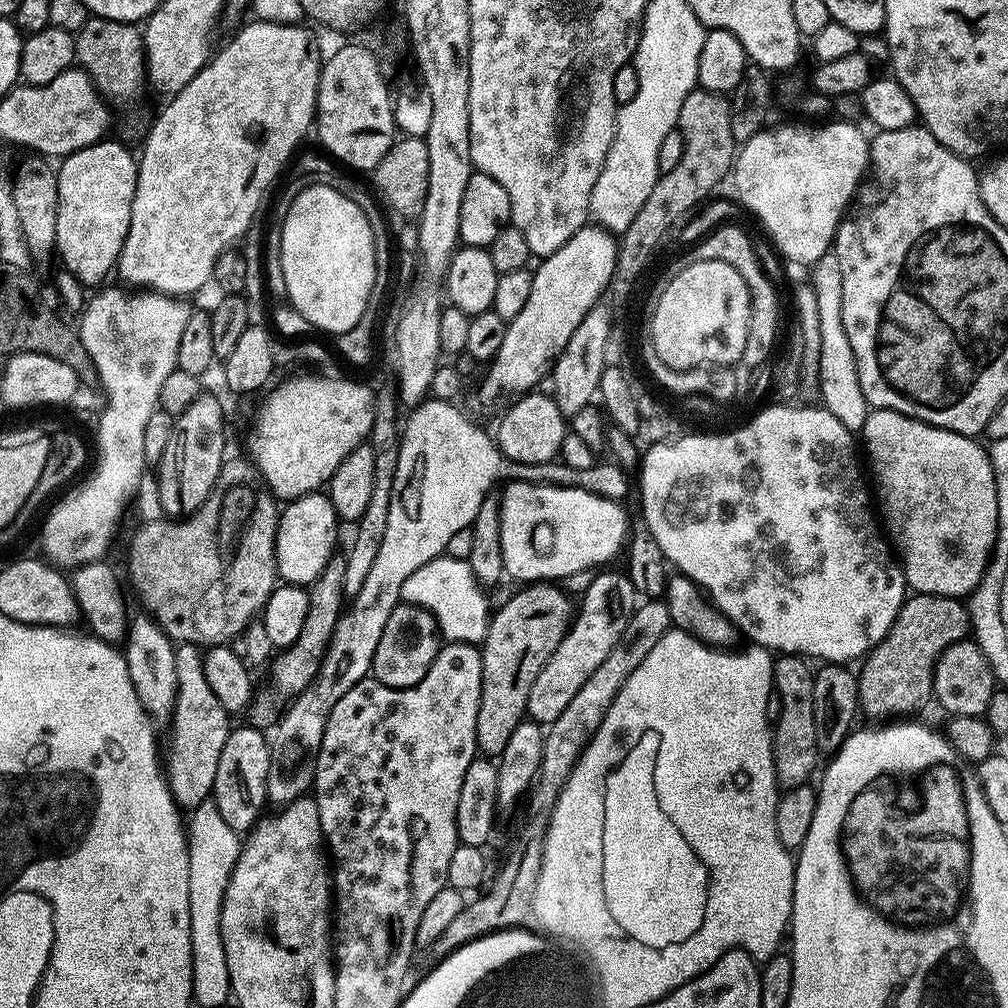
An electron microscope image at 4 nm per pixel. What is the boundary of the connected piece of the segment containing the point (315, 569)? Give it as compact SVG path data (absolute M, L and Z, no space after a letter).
M323 491L311 492L283 505L276 522L276 545L274 546L274 572L284 584L310 586L322 574L332 559L336 544L338 517L334 506Z

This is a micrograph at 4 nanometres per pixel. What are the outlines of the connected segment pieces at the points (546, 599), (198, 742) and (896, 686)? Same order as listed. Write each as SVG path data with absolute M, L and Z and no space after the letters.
M532 582L516 592L500 609L491 613L488 631L480 648L482 658L482 698L478 706L476 747L485 757L499 758L510 742L510 734L526 720L526 698L534 678L546 666L550 654L562 641L570 624L572 609L559 587L548 582Z
M180 644L176 648L174 674L176 701L170 713L172 729L168 732L168 753L162 756L162 776L172 801L181 809L191 810L212 795L218 757L230 731L230 714L218 702L214 690L210 690L210 682L206 682L203 657L197 645Z
M925 592L909 595L886 638L875 644L859 665L859 711L872 720L880 720L876 722L899 717L896 716L899 712L918 711L927 700L933 699L932 670L940 651L955 640L965 639L969 632L968 610L963 599Z

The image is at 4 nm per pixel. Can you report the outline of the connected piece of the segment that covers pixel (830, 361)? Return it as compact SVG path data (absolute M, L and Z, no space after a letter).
M829 254L818 258L815 264L811 265L810 272L810 287L818 302L818 326L822 334L818 391L824 395L823 407L827 408L830 414L834 414L834 418L838 418L838 422L842 422L846 430L856 434L864 427L866 405L856 373L856 359L846 338L846 326L842 326L842 270L838 267L835 254Z

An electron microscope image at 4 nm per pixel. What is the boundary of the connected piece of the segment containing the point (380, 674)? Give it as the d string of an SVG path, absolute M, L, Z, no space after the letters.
M401 602L386 618L386 630L382 630L378 650L374 650L371 675L391 688L409 688L426 678L426 670L430 670L441 647L442 633L436 617L421 604Z

